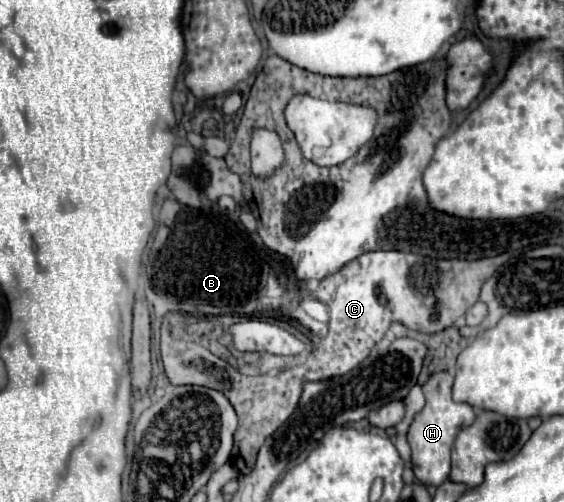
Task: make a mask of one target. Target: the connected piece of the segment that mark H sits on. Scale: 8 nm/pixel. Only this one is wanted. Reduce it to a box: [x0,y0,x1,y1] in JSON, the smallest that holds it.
[408,372,474,486]

